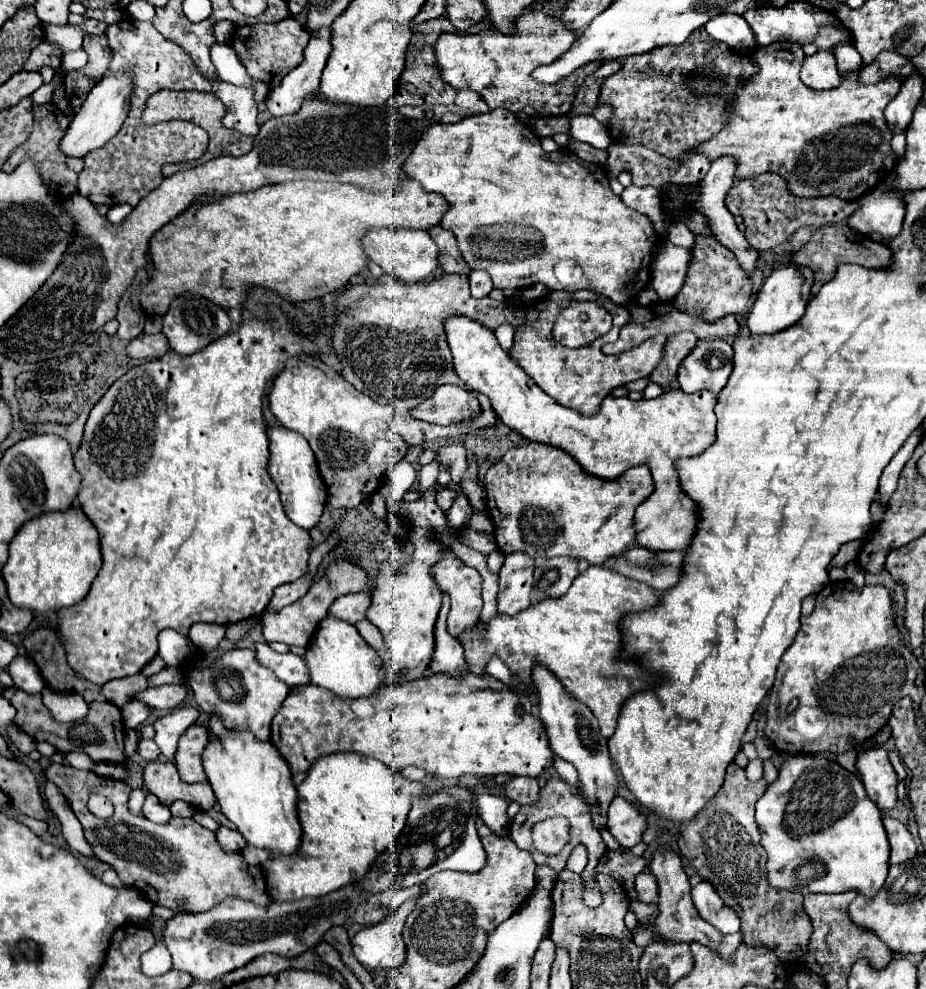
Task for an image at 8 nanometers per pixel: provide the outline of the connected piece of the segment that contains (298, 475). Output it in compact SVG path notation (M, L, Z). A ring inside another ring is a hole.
M269 427L269 451L269 475L277 483L287 517L303 529L313 529L319 523L319 517L327 503L327 487L319 475L317 461L309 443L291 429Z

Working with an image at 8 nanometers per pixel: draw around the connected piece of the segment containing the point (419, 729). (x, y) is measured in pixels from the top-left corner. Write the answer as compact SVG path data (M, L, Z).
M465 671L461 677L449 673L431 673L405 685L383 685L377 695L367 699L341 699L319 685L293 687L271 723L271 743L291 767L291 773L305 773L315 759L335 751L355 751L387 763L393 771L417 765L431 775L459 777L463 773L495 777L525 775L539 777L553 765L553 751L543 721L531 713L517 715L519 693L493 675L475 675Z

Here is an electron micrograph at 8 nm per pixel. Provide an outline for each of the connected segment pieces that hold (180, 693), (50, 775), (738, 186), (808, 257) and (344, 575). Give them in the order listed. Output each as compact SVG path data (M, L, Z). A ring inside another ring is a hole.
M159 685L159 687L147 687L139 693L135 693L133 699L139 699L151 709L167 711L183 703L185 699L185 687L183 685Z
M51 763L43 773L45 781L55 783L69 801L69 807L83 825L85 839L91 845L93 853L111 865L125 885L145 893L153 905L177 909L177 901L185 899L185 911L195 913L209 911L215 905L223 903L227 897L239 897L257 905L269 905L263 871L249 871L249 865L243 863L239 853L225 853L219 847L215 833L195 823L193 819L173 817L173 821L167 825L157 825L145 817L135 817L127 809L129 785L123 781L99 777L93 771L81 771L69 765ZM91 793L105 795L113 803L113 817L97 819L87 811L85 805ZM259 879L261 891L257 887Z
M764 173L754 179L735 179L733 187L727 193L725 204L733 215L741 215L743 223L747 227L745 237L751 247L757 251L775 249L777 245L785 243L799 227L805 225L829 225L839 223L847 219L855 211L855 201L843 201L843 199L803 199L787 191L787 181L775 173Z
M829 225L829 227L821 227L813 233L811 241L793 253L791 257L795 263L811 267L815 271L815 283L813 283L813 295L821 289L821 285L825 285L827 281L831 281L835 277L835 271L839 265L843 263L857 263L863 267L887 267L891 263L891 253L883 243L875 243L873 239L869 239L867 235L861 235L857 231L853 231L849 225Z
M339 559L335 563L331 563L325 571L323 577L315 579L311 589L307 591L305 597L301 597L299 601L279 609L279 611L267 611L263 617L261 617L261 625L263 625L263 635L267 639L267 643L271 641L281 641L281 643L287 643L287 645L301 645L301 647L307 647L319 627L319 623L327 617L327 611L329 611L329 605L341 597L341 595L347 595L347 593L359 593L359 591L369 591L369 575L367 571L349 561L349 559Z

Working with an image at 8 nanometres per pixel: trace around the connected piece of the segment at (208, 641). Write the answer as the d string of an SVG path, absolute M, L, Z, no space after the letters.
M195 623L189 631L189 639L195 643L195 647L201 653L209 653L215 647L219 647L219 643L225 637L225 627L223 625L209 625L209 623Z

